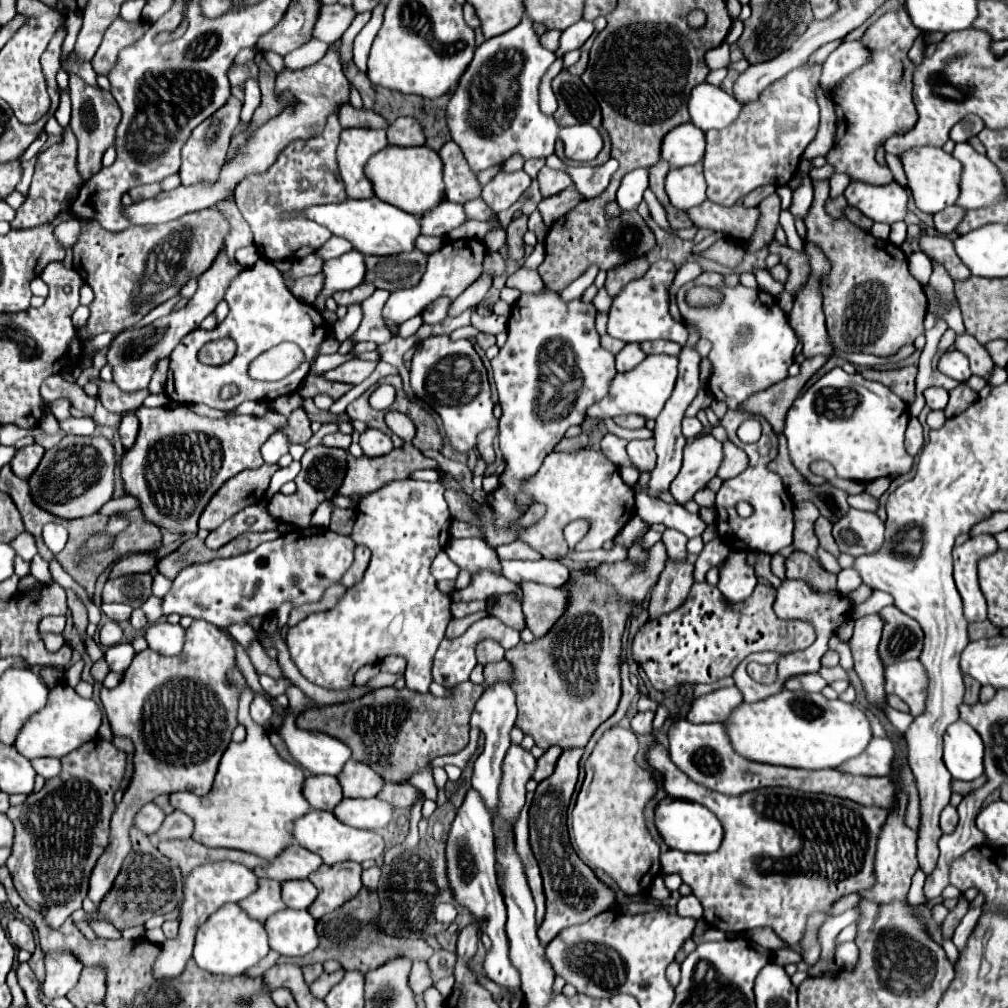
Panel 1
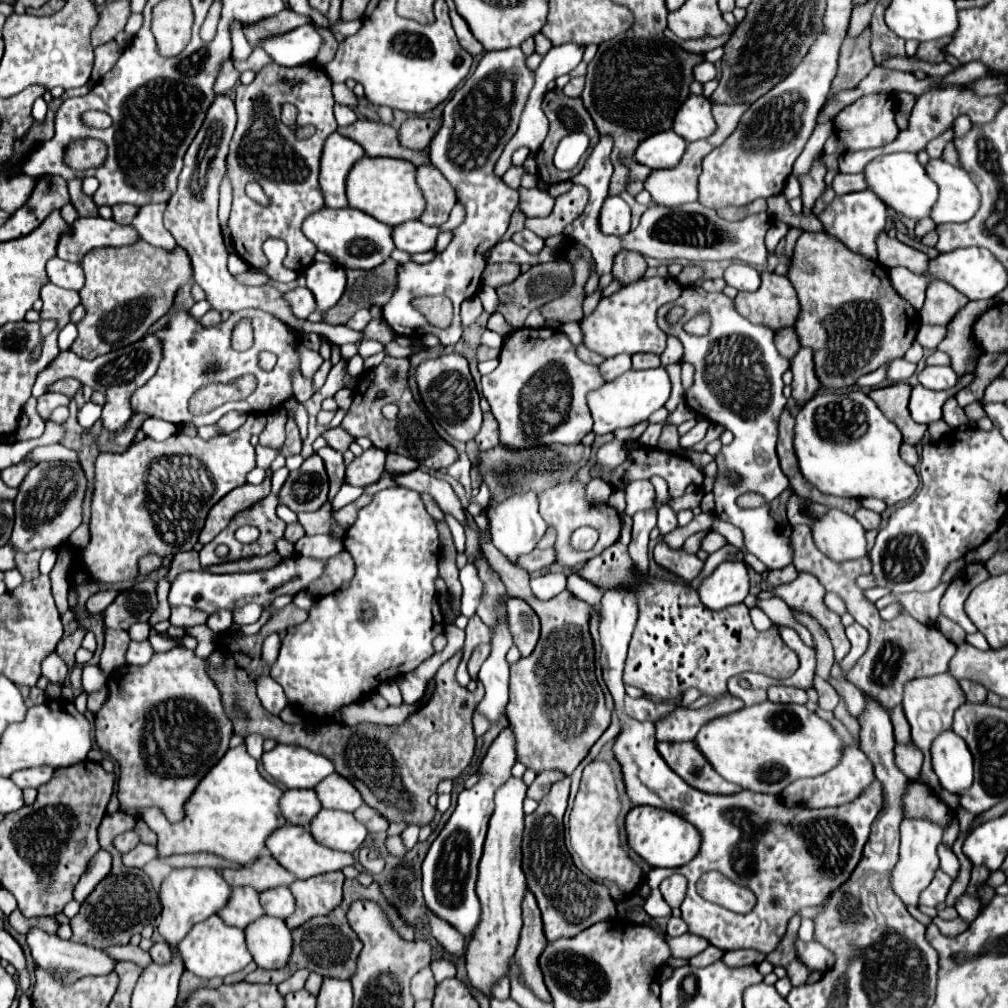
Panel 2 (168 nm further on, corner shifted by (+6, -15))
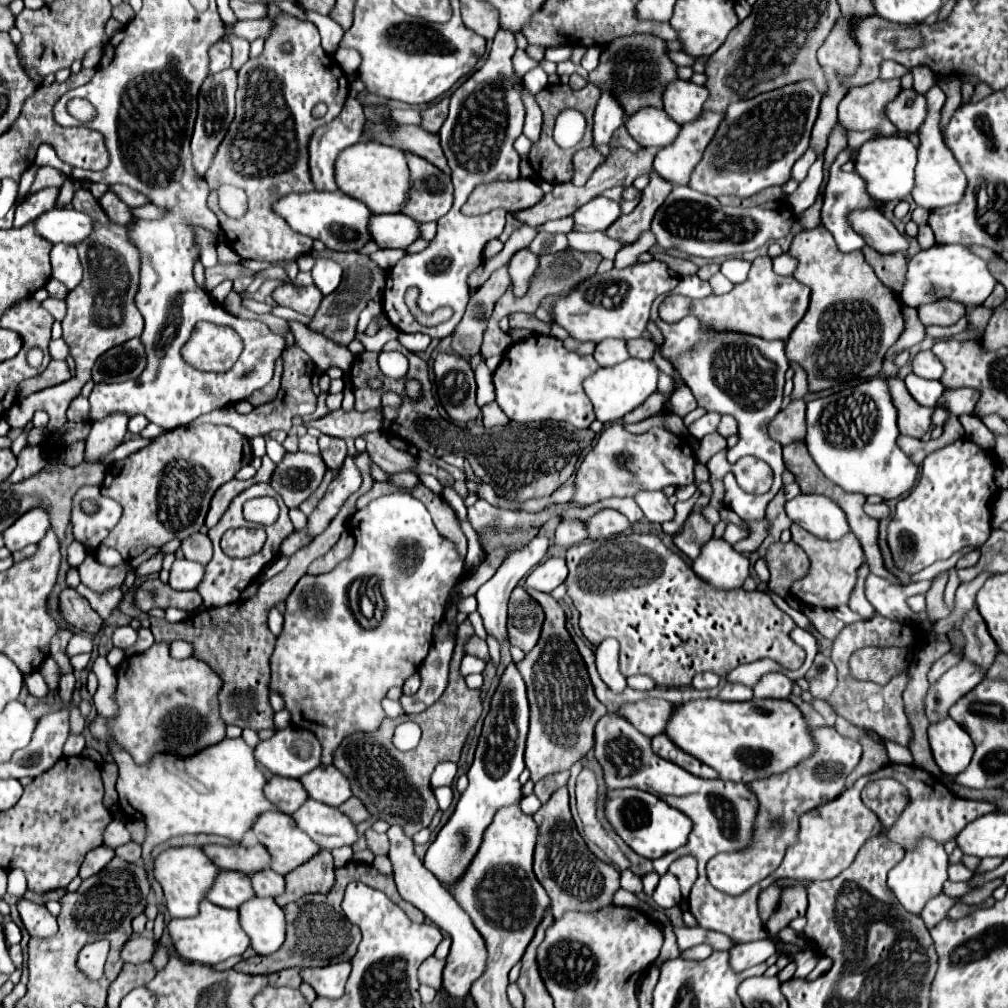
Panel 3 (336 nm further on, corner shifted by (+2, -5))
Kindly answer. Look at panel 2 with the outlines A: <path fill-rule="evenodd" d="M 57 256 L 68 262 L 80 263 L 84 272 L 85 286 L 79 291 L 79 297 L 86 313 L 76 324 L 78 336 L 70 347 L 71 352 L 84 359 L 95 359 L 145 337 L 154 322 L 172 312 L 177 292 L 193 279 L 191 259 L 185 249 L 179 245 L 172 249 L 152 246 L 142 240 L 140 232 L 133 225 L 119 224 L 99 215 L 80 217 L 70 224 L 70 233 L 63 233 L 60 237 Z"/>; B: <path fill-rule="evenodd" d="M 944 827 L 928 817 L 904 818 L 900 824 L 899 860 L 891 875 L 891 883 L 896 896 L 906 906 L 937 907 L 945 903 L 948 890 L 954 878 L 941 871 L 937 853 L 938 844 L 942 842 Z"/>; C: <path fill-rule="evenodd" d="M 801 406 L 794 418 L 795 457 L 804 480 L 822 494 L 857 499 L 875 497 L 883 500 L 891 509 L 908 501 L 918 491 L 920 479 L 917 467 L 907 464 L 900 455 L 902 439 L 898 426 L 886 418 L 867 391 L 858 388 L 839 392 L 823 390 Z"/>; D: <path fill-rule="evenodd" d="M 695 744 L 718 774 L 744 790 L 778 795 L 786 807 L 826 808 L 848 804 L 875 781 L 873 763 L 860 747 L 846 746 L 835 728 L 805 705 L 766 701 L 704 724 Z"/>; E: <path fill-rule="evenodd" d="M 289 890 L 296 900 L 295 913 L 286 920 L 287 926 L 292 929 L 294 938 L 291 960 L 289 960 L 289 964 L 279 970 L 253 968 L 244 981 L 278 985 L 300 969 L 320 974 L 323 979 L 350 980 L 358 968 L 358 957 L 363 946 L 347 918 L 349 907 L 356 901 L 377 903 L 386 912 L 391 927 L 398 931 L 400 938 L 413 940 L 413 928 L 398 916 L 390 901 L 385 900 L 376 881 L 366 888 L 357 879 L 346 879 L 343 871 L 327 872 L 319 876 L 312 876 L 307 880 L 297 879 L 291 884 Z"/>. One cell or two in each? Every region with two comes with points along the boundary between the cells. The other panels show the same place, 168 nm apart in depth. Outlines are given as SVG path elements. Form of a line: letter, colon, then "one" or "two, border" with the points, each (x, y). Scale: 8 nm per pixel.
A: two, border (141, 239), (126, 245), (94, 247), (79, 259), (80, 262)
B: two, border (939, 866), (935, 870), (933, 878), (919, 893), (917, 898), (918, 904)
C: one
D: two, border (846, 746), (842, 757), (833, 767), (820, 775), (799, 778), (789, 783), (778, 795)
E: two, border (346, 879), (342, 885), (342, 899), (339, 905), (324, 915), (315, 916), (292, 929)

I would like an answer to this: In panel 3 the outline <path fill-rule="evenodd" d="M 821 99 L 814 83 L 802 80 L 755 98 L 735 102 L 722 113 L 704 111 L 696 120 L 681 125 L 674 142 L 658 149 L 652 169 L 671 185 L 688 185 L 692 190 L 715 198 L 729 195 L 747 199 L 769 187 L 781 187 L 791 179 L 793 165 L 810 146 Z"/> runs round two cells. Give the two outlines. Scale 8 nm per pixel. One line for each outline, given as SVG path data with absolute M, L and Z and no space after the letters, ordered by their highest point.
M802 80L783 86L755 98L735 102L727 106L724 116L703 157L691 174L688 186L702 194L718 198L729 195L747 199L769 187L781 187L792 177L792 168L799 157L810 146L810 136L815 125L821 103L821 93L814 83Z
M704 111L696 120L686 122L686 125L681 125L681 130L679 130L679 135L675 138L675 141L671 142L669 146L658 149L652 169L659 173L660 177L671 182L671 185L688 185L695 166L698 166L701 161L703 152L708 144L710 144L711 139L713 139L723 116L723 112Z

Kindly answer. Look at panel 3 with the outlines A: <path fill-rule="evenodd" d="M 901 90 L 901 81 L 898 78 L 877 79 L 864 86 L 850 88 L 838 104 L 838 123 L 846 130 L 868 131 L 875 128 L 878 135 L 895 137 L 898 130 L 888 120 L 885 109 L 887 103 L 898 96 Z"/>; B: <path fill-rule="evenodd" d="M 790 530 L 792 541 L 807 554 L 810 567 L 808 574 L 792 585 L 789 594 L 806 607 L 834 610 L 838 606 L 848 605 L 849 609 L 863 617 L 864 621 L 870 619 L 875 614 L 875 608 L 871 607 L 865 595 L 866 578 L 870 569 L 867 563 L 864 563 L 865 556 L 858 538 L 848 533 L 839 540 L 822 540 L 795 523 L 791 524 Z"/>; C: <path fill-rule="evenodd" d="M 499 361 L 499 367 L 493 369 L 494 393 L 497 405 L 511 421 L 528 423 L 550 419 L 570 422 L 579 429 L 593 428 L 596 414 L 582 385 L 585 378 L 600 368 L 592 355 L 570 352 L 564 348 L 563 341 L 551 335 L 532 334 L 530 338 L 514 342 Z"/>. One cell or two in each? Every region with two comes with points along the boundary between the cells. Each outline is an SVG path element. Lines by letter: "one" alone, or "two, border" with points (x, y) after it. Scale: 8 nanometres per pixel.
A: one
B: two, border (864, 563), (857, 569), (857, 578), (849, 595), (848, 604)
C: one

